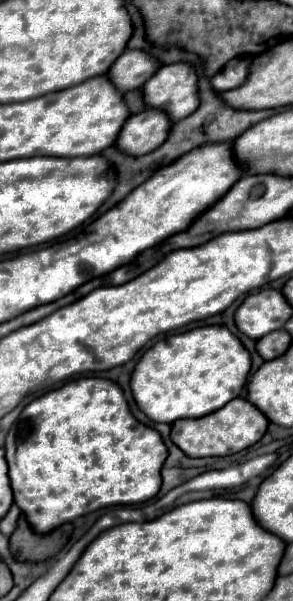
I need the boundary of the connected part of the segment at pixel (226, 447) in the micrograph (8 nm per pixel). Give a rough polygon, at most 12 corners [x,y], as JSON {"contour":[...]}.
{"contour":[[246,399],[172,423],[188,457],[254,445],[268,419]]}

